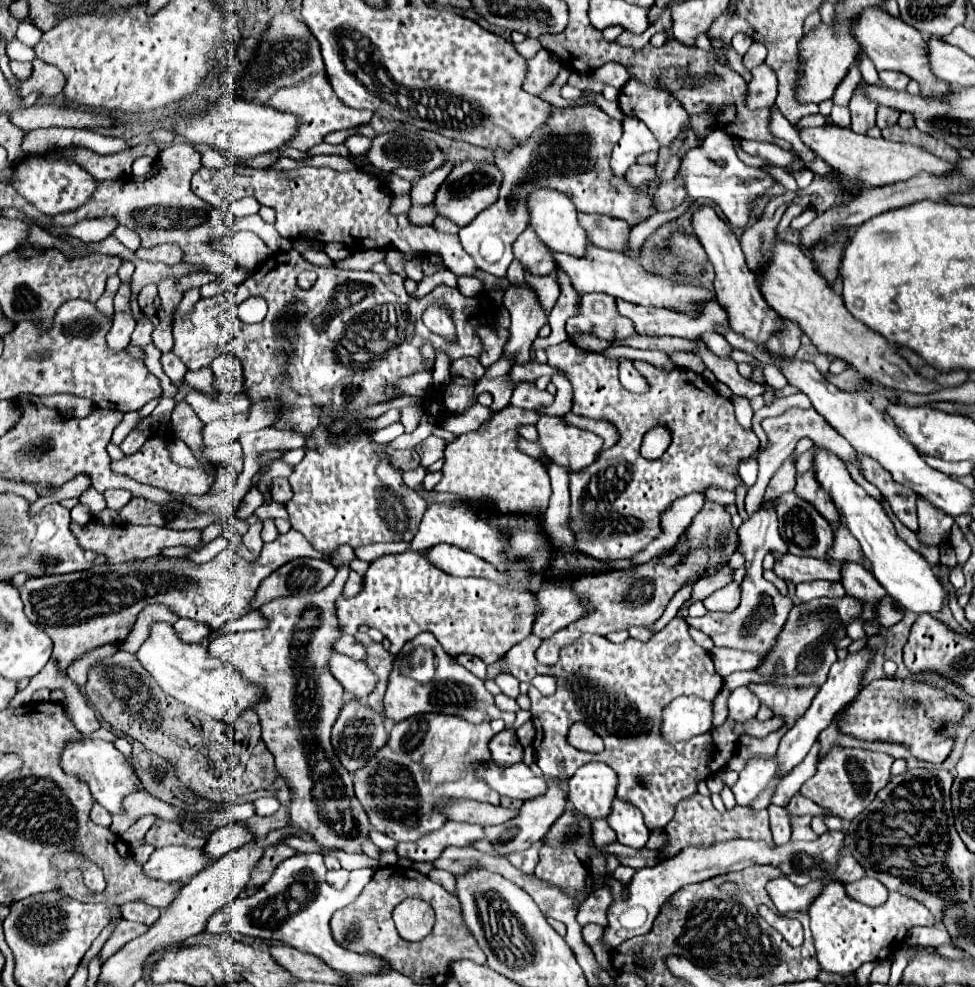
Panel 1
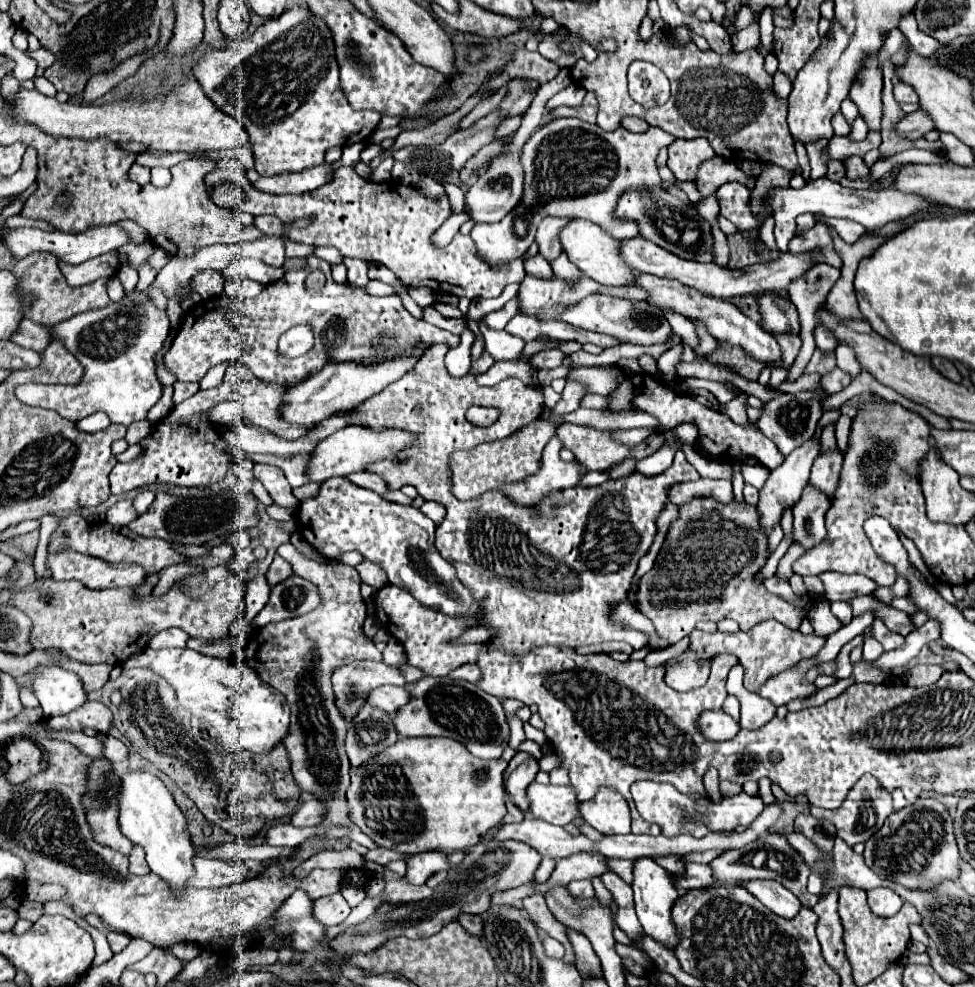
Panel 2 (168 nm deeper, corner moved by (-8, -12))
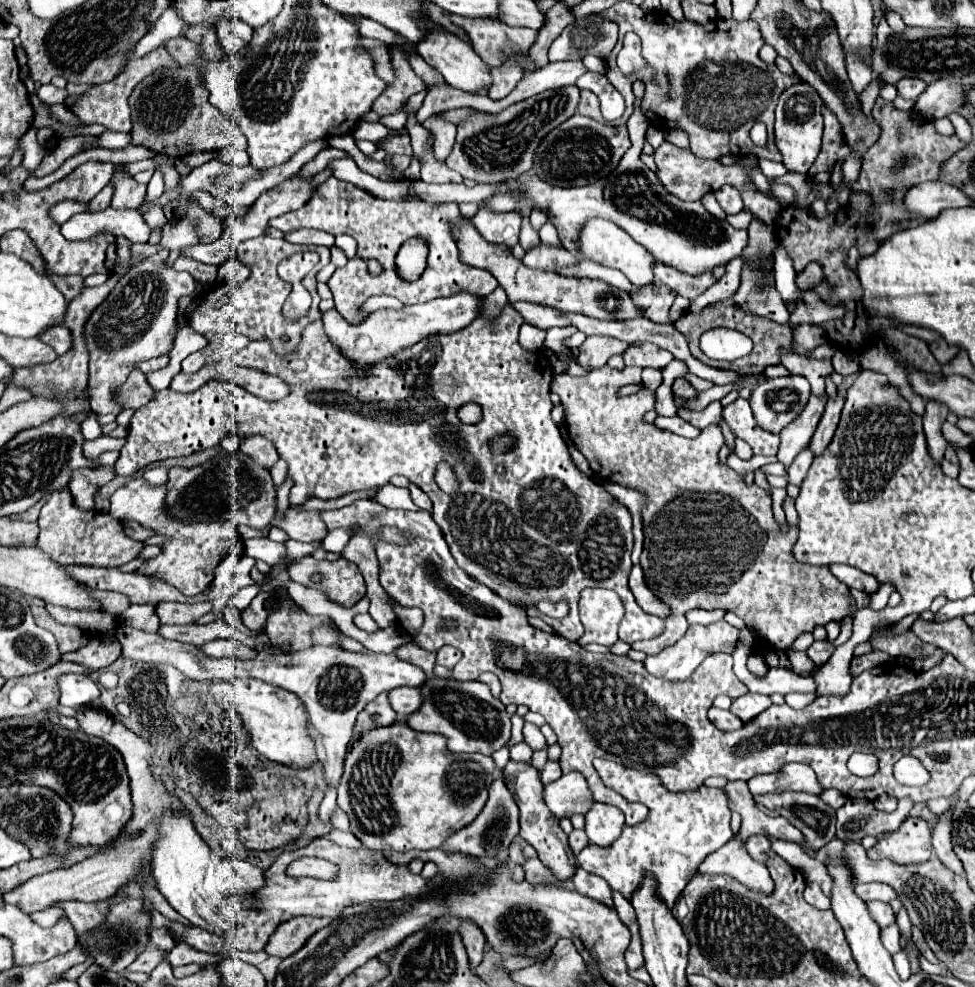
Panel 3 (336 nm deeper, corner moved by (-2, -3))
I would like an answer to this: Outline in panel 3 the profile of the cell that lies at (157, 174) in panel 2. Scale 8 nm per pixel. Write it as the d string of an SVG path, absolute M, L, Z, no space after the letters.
M154 170L154 176L152 176L152 180L148 182L148 196L146 196L146 200L154 200L154 198L158 198L162 192L164 192L164 176L162 176L160 170Z

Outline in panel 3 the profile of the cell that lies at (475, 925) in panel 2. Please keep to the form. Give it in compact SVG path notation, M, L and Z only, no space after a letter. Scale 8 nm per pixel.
M470 920L460 922L458 932L460 932L462 940L464 940L464 946L466 946L466 952L468 952L468 958L470 958L470 968L476 968L480 964L480 960L482 960L482 948L486 944L486 936Z

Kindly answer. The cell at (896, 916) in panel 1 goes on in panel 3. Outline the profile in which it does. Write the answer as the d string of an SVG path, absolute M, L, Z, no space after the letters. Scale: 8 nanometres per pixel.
M866 902L866 908L868 908L870 916L874 918L874 922L880 926L880 930L884 930L886 926L890 926L896 920L896 914L892 912L890 904L884 904L884 902Z

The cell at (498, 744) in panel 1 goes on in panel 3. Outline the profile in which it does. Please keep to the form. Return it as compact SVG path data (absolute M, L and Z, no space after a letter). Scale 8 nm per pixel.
M508 760L506 768L504 768L506 778L510 780L514 794L516 794L516 804L520 808L520 836L532 844L538 852L538 858L560 878L566 880L574 874L576 870L576 858L570 852L568 846L568 836L562 832L562 828L558 826L558 818L546 808L544 800L542 800L542 782L540 782L540 772L528 764L528 762L514 762Z

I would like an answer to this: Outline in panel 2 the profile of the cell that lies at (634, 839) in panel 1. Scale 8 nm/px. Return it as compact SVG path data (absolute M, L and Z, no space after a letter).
M642 857L636 861L634 865L634 903L636 903L636 915L644 927L644 933L648 937L652 937L654 941L658 941L660 945L664 945L666 949L674 951L680 943L678 933L676 933L676 925L672 921L672 905L678 899L678 893L672 885L672 879L668 877L668 873L664 873L664 869L660 869L660 865L656 865L650 857Z

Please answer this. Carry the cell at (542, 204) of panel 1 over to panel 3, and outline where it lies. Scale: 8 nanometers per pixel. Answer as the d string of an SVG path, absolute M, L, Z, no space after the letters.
M592 218L588 220L584 226L582 226L582 232L580 232L580 246L578 246L578 252L580 256L596 262L596 264L602 264L602 266L608 266L608 268L616 268L620 270L632 284L636 286L646 286L654 280L654 274L652 274L652 264L654 264L654 256L650 252L646 252L646 248L642 248L638 242L634 242L622 228L618 228L614 222L606 222L602 218Z

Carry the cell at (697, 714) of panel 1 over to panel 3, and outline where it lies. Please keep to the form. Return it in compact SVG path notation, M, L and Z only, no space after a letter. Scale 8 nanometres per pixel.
M710 708L708 710L708 718L710 718L710 722L716 726L716 728L720 728L720 730L738 730L738 728L742 728L742 720L738 720L730 710L722 710L722 708Z

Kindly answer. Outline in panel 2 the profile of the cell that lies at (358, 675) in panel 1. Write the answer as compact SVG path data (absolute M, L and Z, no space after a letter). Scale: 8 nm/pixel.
M384 685L384 687L376 689L376 693L372 693L372 697L368 697L368 703L376 705L378 709L382 709L390 715L394 715L408 701L410 701L410 693L406 689L394 687L394 685Z

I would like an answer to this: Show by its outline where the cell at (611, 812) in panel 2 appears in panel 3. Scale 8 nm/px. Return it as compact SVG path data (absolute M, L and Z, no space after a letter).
M594 802L586 814L586 834L592 844L608 846L612 844L624 828L624 816L620 808L610 804Z

